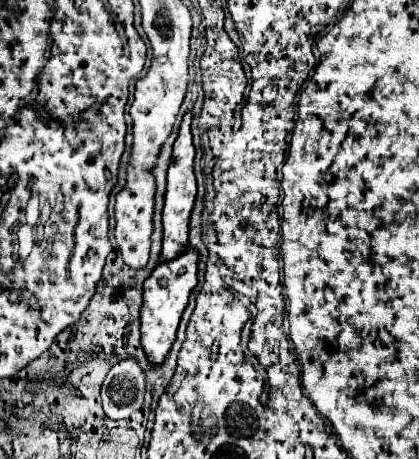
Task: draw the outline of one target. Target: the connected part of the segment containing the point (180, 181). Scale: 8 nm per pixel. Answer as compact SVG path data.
M187 113L183 117L179 137L173 145L173 161L171 161L171 167L167 173L167 193L165 193L165 207L163 207L163 247L161 247L159 261L171 261L171 259L179 257L179 253L183 253L183 249L187 249L189 215L191 215L195 195L197 195L197 183L195 183L195 173L193 173L195 149L193 149L189 125L191 125L191 113Z

